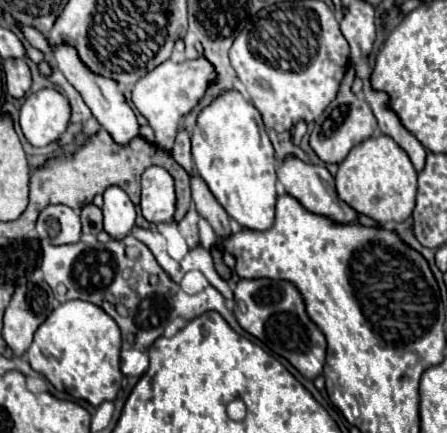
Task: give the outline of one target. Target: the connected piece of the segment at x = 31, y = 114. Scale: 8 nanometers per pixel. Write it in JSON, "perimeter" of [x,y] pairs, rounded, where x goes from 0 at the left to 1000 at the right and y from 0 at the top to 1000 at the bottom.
{"perimeter":[[[94,206],[85,215],[58,219],[40,270],[54,316],[76,339],[98,339],[125,326],[148,303],[152,279],[152,229],[121,206]]]}

